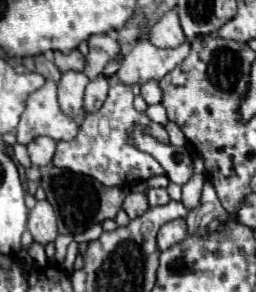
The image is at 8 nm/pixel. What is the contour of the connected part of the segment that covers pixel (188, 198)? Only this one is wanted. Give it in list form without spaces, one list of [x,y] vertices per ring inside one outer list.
[[[195,152],[193,156],[193,176],[191,180],[183,186],[183,204],[185,208],[195,208],[199,204],[199,198],[201,198],[201,190],[203,190],[203,184],[205,184],[205,166],[203,166],[203,160],[201,160],[201,154]]]

